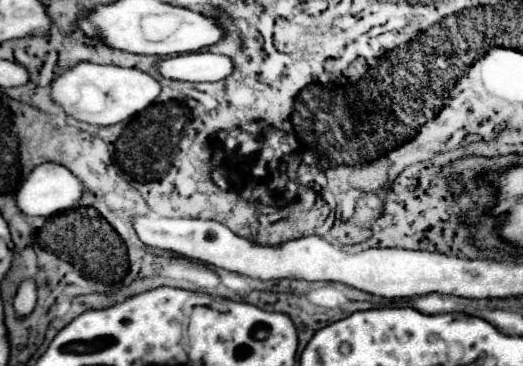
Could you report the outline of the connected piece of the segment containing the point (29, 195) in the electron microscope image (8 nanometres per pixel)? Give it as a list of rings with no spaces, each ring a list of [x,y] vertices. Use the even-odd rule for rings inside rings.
[[[41,164],[21,184],[21,188],[17,192],[17,206],[27,216],[51,216],[51,214],[77,206],[81,202],[81,198],[83,198],[83,184],[69,168],[65,168],[61,164]]]

